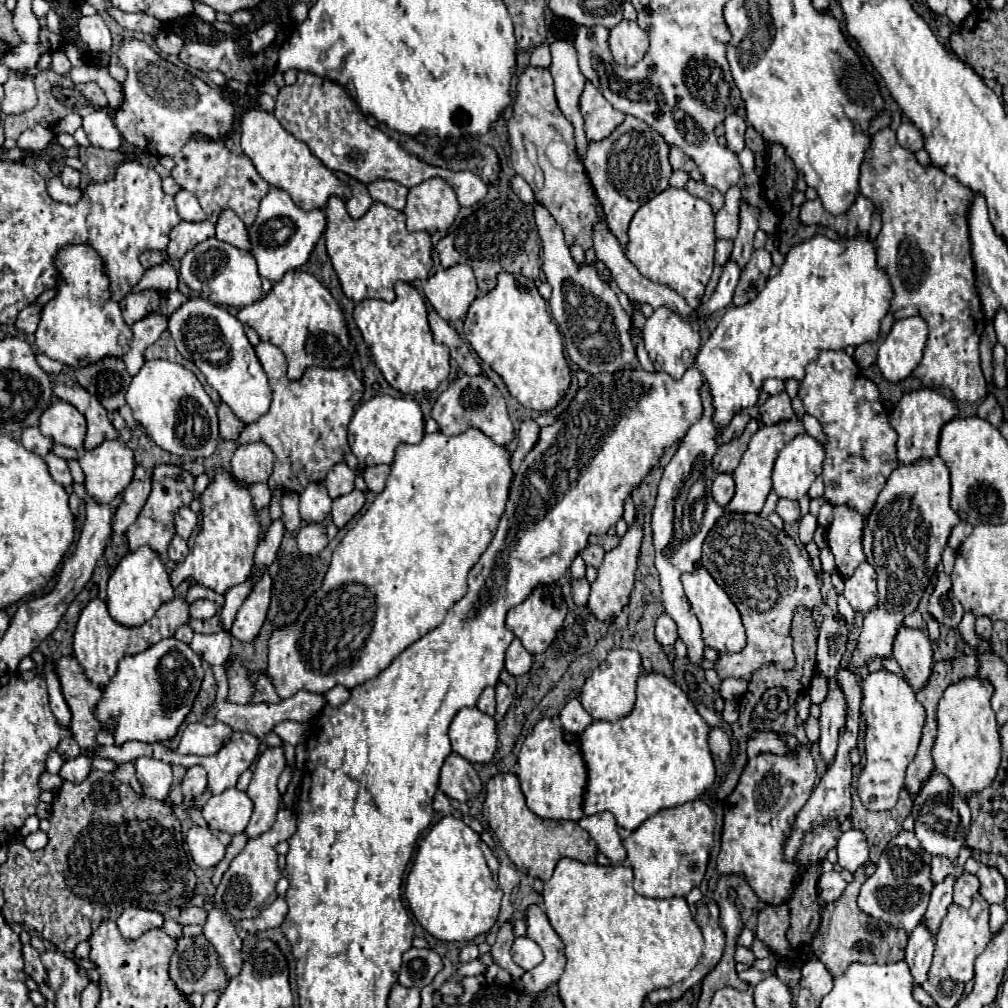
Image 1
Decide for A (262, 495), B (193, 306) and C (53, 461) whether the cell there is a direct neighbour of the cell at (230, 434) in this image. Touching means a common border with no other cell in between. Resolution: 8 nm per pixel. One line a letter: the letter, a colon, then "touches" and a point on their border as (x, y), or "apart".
A: apart
B: touches (233, 412)
C: apart

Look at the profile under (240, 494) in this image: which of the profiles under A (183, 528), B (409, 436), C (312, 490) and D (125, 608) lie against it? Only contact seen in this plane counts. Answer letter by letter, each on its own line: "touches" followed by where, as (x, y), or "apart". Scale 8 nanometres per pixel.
A: touches (198, 525)
B: apart
C: apart
D: touches (170, 581)

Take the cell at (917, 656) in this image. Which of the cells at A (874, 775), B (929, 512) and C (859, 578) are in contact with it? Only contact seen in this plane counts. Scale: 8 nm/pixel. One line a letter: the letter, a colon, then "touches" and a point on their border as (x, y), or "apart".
A: touches (909, 683)
B: touches (894, 638)
C: apart

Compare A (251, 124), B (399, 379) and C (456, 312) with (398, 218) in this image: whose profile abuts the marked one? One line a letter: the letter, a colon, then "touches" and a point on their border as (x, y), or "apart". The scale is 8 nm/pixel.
A: touches (335, 196)
B: touches (386, 300)
C: touches (429, 275)

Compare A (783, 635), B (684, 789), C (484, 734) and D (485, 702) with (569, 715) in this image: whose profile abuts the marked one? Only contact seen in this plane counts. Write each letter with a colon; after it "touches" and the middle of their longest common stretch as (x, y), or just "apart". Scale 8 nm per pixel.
A: apart
B: touches (585, 727)
C: apart
D: apart

